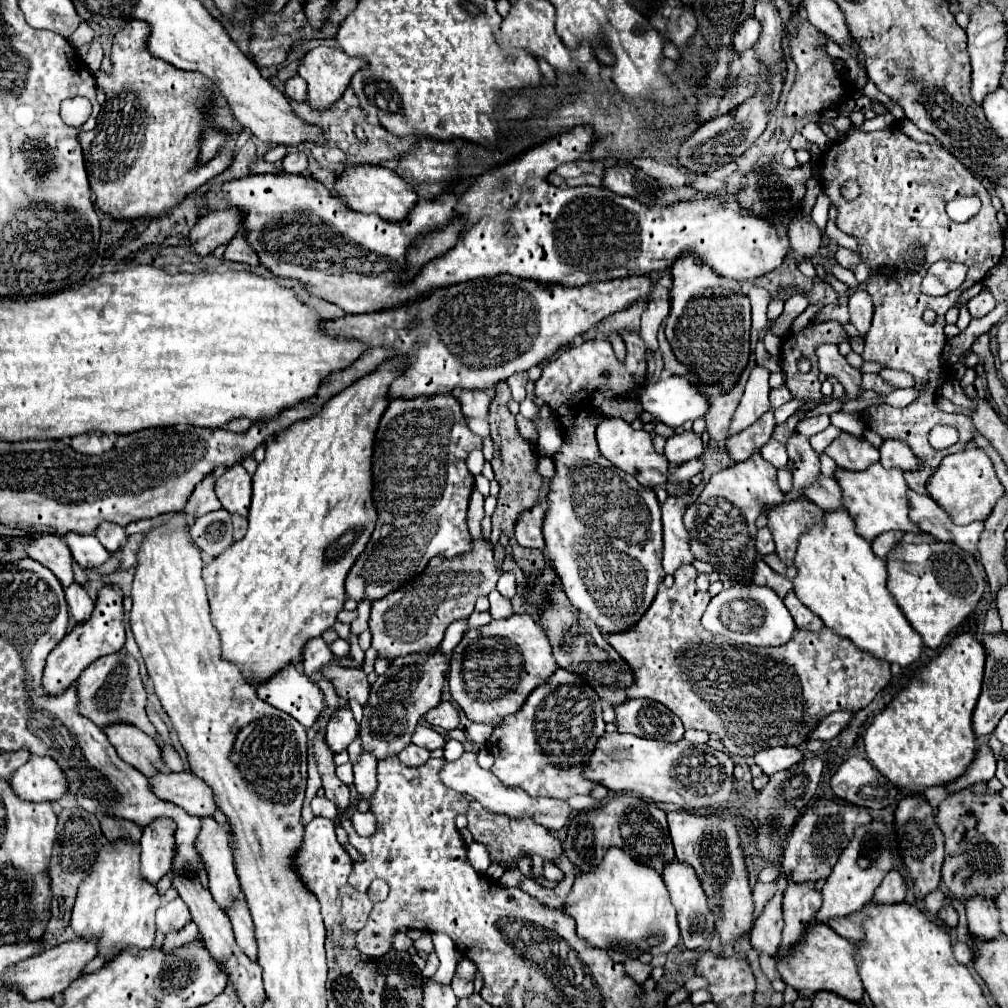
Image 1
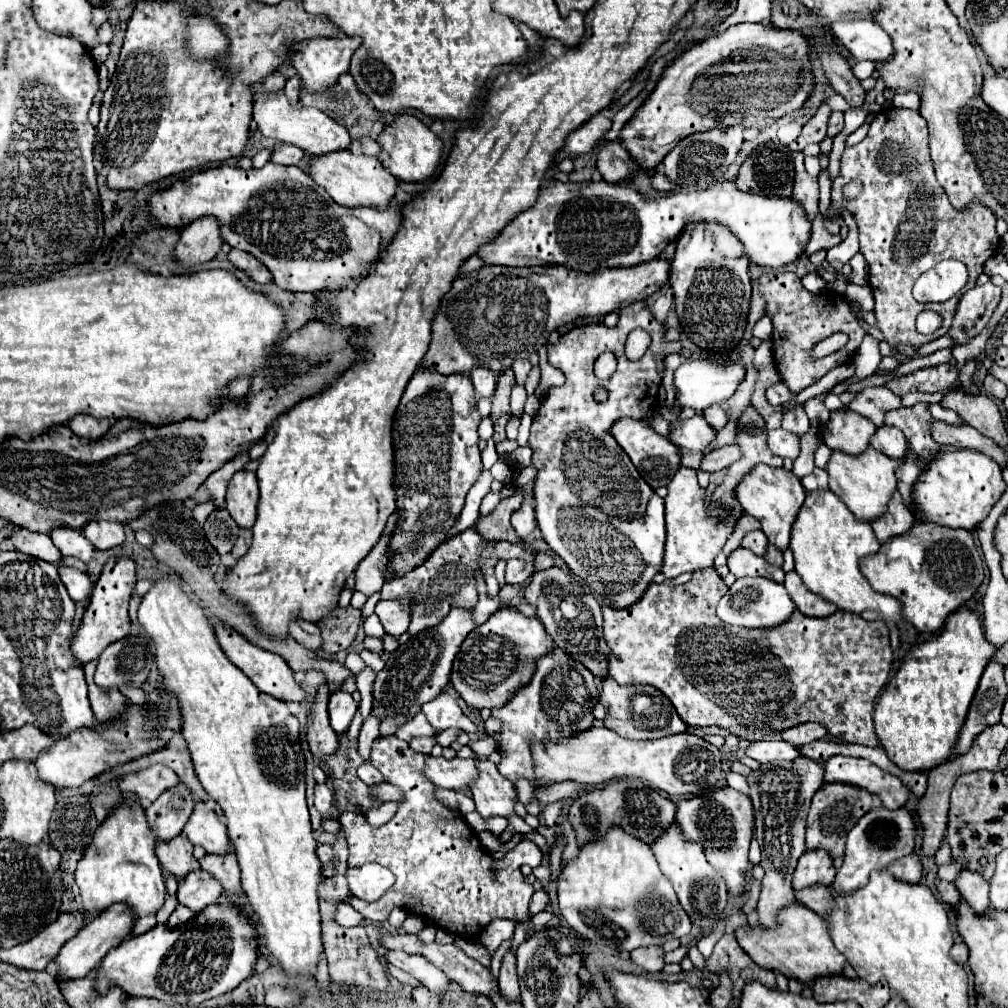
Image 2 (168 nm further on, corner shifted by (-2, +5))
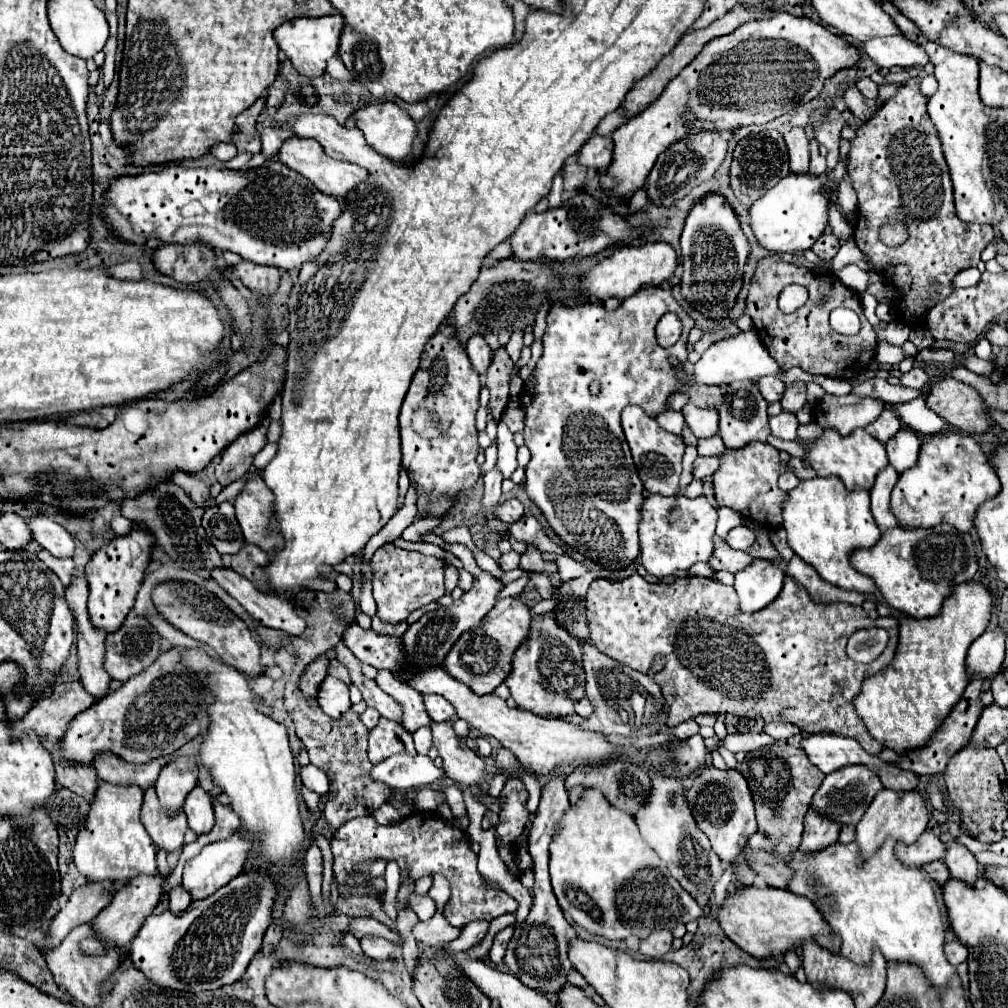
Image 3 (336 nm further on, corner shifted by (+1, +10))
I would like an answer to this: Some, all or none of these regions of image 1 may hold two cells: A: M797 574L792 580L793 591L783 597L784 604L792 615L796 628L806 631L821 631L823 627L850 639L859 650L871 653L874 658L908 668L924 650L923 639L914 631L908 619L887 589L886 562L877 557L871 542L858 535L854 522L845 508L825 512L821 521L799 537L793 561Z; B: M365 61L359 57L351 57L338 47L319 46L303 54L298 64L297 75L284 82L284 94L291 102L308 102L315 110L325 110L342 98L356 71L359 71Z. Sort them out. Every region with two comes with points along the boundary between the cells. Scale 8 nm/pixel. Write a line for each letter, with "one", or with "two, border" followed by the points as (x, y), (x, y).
A: two, border (793, 589), (795, 596), (824, 625)
B: two, border (297, 73), (306, 83), (305, 101)

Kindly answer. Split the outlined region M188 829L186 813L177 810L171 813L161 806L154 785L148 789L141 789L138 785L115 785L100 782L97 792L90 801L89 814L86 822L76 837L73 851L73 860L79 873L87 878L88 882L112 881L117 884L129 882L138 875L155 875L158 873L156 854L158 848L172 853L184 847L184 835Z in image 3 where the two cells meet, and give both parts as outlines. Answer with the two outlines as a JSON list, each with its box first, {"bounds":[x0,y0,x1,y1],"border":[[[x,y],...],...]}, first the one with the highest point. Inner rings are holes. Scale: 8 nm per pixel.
[{"bounds":[73,782,158,882],"border":[[[100,782],[90,801],[86,822],[76,837],[73,860],[79,873],[88,882],[129,882],[138,875],[158,873],[157,846],[151,840],[140,819],[144,789],[138,785],[115,785]]]},{"bounds":[140,785,188,853],"border":[[[154,785],[144,790],[140,819],[157,848],[172,853],[184,847],[184,835],[188,829],[186,813],[171,813],[161,806]]]}]

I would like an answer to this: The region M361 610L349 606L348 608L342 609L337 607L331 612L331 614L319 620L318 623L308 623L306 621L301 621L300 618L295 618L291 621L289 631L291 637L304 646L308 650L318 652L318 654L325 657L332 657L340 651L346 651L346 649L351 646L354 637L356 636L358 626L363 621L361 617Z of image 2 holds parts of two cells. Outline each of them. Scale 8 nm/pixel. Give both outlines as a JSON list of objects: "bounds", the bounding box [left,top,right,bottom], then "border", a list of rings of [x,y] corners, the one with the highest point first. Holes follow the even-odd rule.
[{"bounds":[317,606,363,657],"border":[[[352,606],[345,609],[337,607],[328,617],[319,620],[317,625],[321,630],[322,647],[320,647],[318,654],[325,657],[332,657],[340,651],[345,652],[346,649],[351,646],[350,644],[353,643],[352,641],[356,636],[358,626],[360,626],[360,623],[363,621],[360,612],[360,609],[353,608]]]},{"bounds":[289,618,322,652],"border":[[[295,618],[289,627],[291,637],[308,650],[318,652],[322,647],[321,630],[317,623],[308,623]]]}]

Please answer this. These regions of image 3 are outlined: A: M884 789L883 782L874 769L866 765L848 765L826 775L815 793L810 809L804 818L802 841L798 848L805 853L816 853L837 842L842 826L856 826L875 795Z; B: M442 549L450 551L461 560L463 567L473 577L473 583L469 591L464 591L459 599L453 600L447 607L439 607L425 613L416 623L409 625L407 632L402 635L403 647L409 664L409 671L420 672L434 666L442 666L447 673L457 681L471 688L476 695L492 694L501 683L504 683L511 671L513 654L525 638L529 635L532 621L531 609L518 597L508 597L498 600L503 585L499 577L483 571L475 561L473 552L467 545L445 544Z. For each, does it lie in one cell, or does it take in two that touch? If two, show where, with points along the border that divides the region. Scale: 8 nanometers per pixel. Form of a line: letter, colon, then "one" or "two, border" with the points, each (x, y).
A: two, border (810, 808), (831, 820), (835, 820), (841, 826)
B: two, border (498, 600), (476, 626), (464, 632), (452, 644), (444, 657), (442, 665)

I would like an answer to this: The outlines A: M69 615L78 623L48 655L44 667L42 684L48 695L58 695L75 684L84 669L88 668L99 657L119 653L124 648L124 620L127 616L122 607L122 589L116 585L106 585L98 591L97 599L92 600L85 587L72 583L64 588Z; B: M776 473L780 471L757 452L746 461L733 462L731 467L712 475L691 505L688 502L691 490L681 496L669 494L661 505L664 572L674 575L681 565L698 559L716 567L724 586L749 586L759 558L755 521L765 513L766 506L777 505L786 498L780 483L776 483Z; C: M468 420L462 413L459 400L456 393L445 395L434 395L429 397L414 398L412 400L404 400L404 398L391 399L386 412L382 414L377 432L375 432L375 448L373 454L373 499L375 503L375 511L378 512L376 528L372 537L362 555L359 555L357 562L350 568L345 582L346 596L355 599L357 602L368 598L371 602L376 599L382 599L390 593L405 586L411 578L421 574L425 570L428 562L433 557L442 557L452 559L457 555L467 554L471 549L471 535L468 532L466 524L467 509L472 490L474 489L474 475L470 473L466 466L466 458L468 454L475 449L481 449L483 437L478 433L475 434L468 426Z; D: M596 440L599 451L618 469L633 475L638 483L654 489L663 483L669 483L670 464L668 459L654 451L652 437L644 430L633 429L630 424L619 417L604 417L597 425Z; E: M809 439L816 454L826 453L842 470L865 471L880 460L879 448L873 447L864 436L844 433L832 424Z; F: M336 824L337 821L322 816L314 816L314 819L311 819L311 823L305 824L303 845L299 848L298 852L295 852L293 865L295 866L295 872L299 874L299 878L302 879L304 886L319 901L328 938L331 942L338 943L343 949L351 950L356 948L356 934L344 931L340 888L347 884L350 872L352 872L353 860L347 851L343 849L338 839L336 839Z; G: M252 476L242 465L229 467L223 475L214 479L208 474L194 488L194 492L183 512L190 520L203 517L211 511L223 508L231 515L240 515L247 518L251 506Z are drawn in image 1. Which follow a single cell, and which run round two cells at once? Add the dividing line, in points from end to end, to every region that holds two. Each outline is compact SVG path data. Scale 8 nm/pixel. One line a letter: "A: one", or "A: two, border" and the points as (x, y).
A: two, border (95, 600), (89, 615), (90, 617), (78, 624)
B: two, border (689, 505), (683, 514), (682, 521), (689, 535), (690, 550), (695, 558)
C: one
D: one
E: two, border (843, 432), (832, 442), (822, 451)
F: one
G: two, border (217, 480), (214, 483), (214, 491), (222, 507)

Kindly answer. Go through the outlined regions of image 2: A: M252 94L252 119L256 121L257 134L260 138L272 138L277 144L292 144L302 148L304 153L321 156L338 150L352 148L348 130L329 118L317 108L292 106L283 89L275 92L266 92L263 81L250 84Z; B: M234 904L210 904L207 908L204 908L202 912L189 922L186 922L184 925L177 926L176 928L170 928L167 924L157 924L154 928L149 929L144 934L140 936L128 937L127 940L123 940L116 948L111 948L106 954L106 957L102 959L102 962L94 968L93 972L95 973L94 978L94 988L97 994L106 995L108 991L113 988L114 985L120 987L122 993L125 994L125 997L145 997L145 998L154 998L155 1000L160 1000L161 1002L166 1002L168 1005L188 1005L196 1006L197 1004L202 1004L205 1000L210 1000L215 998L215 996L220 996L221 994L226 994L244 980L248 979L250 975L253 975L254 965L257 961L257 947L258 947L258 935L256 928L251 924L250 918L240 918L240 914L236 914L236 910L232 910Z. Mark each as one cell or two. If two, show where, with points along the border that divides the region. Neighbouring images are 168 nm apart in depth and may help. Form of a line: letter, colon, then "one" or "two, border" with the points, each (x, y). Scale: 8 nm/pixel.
A: one
B: one

